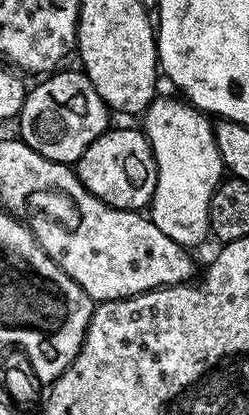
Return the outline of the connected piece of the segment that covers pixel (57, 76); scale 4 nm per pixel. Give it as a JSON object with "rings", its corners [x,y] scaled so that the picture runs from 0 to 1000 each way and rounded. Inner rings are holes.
{"rings":[[[233,169],[185,181],[169,202],[149,202],[137,212],[129,205],[104,219],[76,282],[76,335],[205,390],[293,400],[333,361],[382,342],[382,333],[438,316],[446,263],[422,253],[414,236],[398,236],[398,217],[365,207],[337,171],[261,171]]]}

